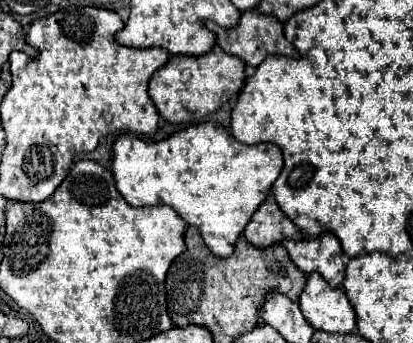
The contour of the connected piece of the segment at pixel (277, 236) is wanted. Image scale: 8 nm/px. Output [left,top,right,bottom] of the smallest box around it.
[243,198,300,248]

